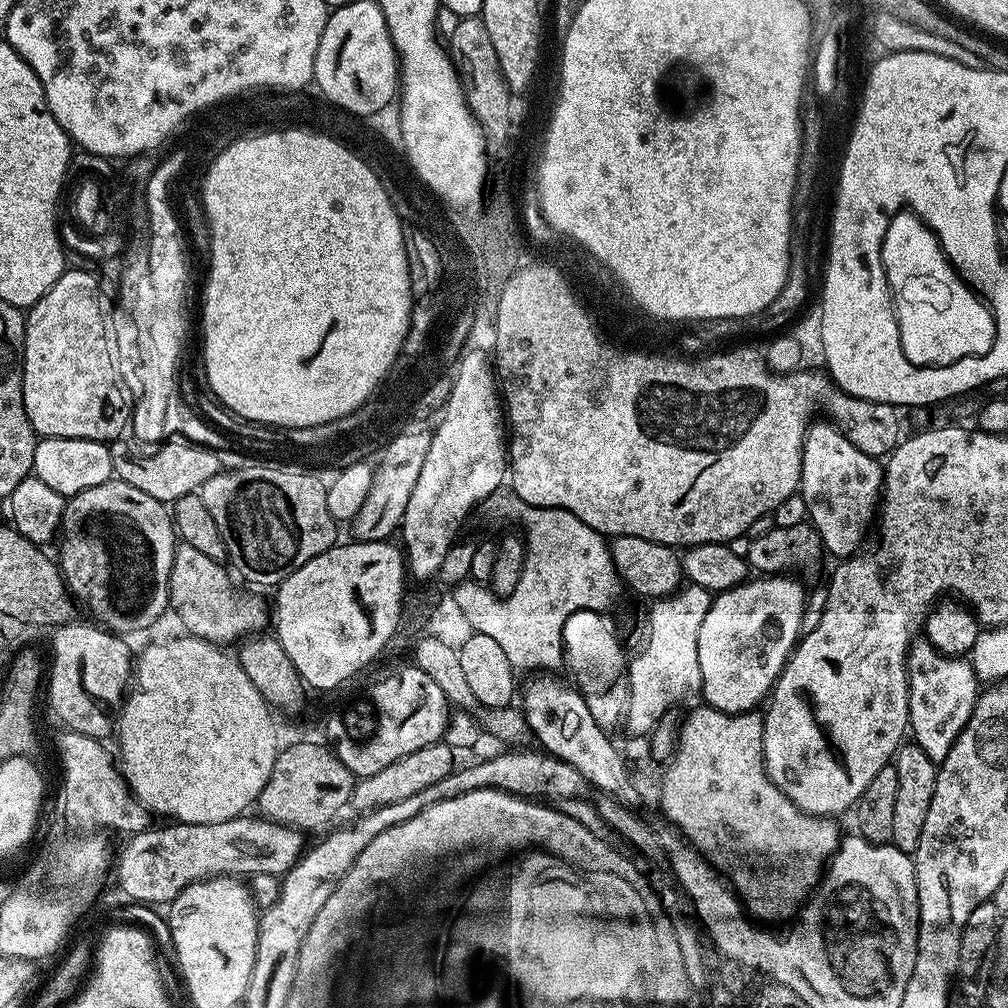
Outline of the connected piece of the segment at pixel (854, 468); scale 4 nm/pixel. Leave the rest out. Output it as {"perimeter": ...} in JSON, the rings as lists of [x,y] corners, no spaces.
{"perimeter":[[[831,422],[816,424],[804,434],[800,453],[800,487],[808,507],[807,519],[820,535],[823,551],[835,558],[847,558],[861,547],[868,527],[878,516],[884,490],[884,469],[881,461],[868,456],[844,437]]]}

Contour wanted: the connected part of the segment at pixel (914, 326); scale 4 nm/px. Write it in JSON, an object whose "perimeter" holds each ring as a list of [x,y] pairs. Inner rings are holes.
{"perimeter":[[[901,210],[892,217],[880,253],[884,263],[884,273],[888,279],[888,288],[892,291],[902,350],[911,364],[939,366],[967,356],[981,356],[990,350],[996,337],[996,319],[992,317],[991,307],[957,272],[952,261],[945,256],[943,248],[940,247],[936,233],[915,212]]]}

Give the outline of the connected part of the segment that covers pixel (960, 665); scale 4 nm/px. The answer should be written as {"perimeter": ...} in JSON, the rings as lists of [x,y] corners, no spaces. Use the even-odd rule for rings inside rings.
{"perimeter":[[[917,638],[912,641],[908,649],[908,711],[910,713],[910,732],[924,749],[930,754],[930,758],[937,762],[950,754],[950,746],[962,734],[966,722],[970,722],[970,714],[976,705],[978,695],[978,681],[972,669],[971,659],[963,656],[945,656],[935,648],[927,638]]]}

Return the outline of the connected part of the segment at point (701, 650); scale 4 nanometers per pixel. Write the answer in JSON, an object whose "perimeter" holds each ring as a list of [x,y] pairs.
{"perimeter":[[[760,574],[755,578],[749,578],[741,583],[734,584],[723,592],[717,592],[712,597],[710,610],[706,610],[706,618],[702,618],[702,626],[698,629],[698,670],[700,671],[700,692],[703,700],[709,707],[715,707],[724,711],[751,711],[756,704],[761,704],[769,699],[770,693],[776,687],[776,680],[780,676],[780,671],[786,666],[793,648],[796,647],[802,633],[804,604],[808,600],[809,593],[803,588],[792,574]]]}

